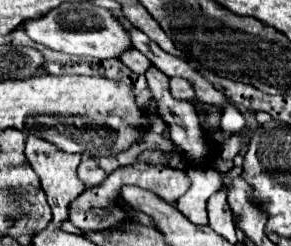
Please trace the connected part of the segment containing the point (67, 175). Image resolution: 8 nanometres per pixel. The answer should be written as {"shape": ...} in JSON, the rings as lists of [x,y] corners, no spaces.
{"shape":[[[28,136],[26,138],[26,160],[28,164],[32,166],[32,170],[40,176],[40,182],[42,182],[42,190],[46,192],[46,198],[48,198],[48,204],[52,208],[52,224],[58,228],[62,220],[68,218],[68,204],[70,200],[74,200],[86,186],[78,180],[76,176],[76,168],[80,166],[80,154],[68,154],[68,152],[62,152],[58,150],[54,144],[42,140],[42,138],[36,138],[36,136]]]}

